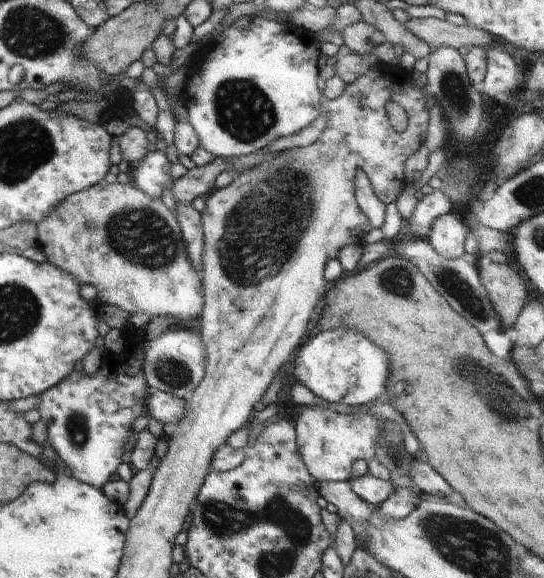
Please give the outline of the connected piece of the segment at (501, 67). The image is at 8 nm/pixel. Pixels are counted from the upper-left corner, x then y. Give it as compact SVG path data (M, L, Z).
M500 46L486 48L487 71L478 88L495 100L498 94L512 94L523 78L513 55Z

